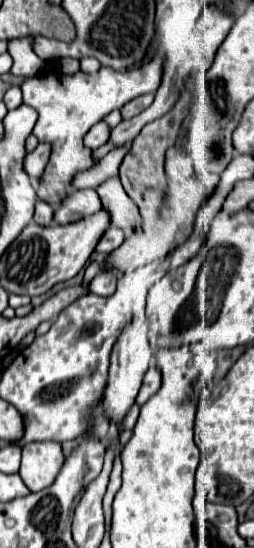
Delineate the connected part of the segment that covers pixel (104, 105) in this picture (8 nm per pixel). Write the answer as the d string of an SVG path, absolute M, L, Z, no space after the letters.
M155 55L149 63L133 67L129 71L115 71L109 67L101 67L93 75L87 75L83 71L79 71L77 75L61 75L57 71L51 71L25 79L21 83L23 103L31 105L39 113L33 135L41 143L53 145L51 159L37 187L39 199L47 201L51 207L57 207L61 199L67 195L69 181L73 179L73 175L93 165L91 151L81 143L83 135L91 129L91 125L99 123L109 111L121 109L125 103L129 103L139 95L155 93L157 87L161 85L161 77L163 77L163 57Z

